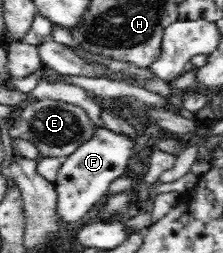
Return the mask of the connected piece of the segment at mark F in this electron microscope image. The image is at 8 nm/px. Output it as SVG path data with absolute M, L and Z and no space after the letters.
M92 125L91 137L83 142L71 155L62 159L61 165L56 173L54 190L56 199L56 218L65 225L75 225L81 221L89 209L100 201L109 185L124 175L129 167L129 159L133 155L135 147L135 136L117 133L105 126Z

